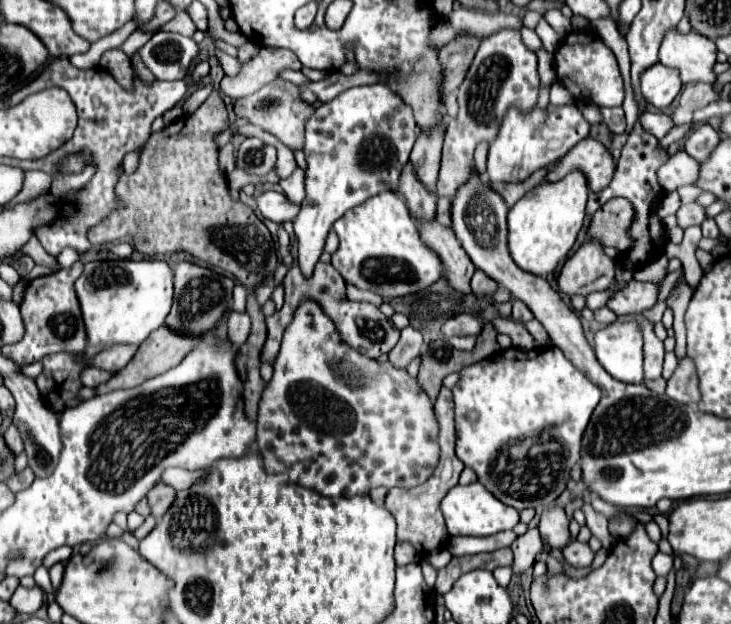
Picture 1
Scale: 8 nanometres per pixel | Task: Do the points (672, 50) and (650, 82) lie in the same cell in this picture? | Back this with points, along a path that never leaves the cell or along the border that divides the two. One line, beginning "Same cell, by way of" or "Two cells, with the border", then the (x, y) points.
Two cells, with the border (659, 63), (662, 63), (664, 64), (664, 66), (667, 67), (675, 68), (677, 71), (679, 71), (681, 81), (684, 86)

